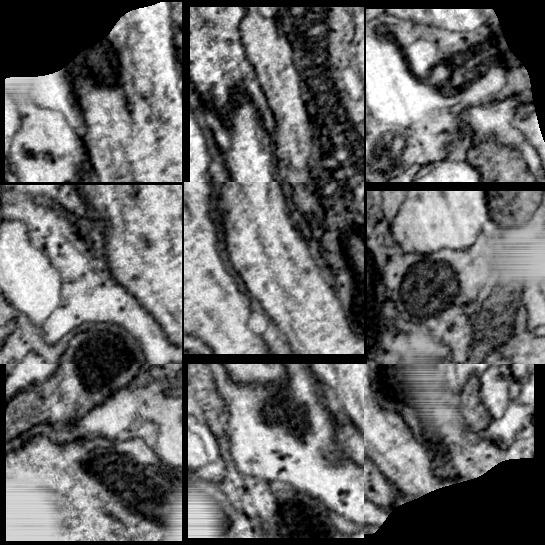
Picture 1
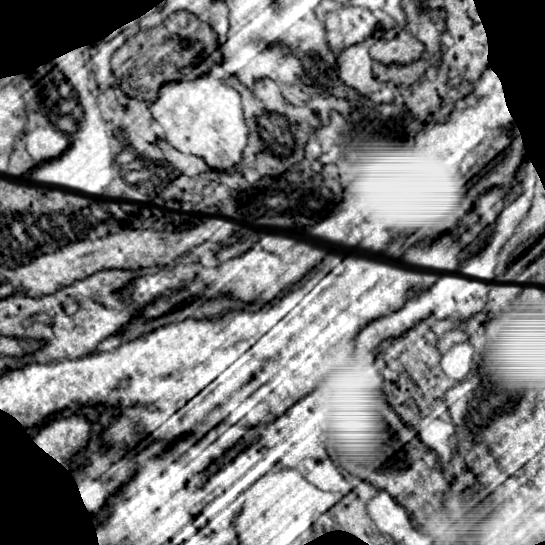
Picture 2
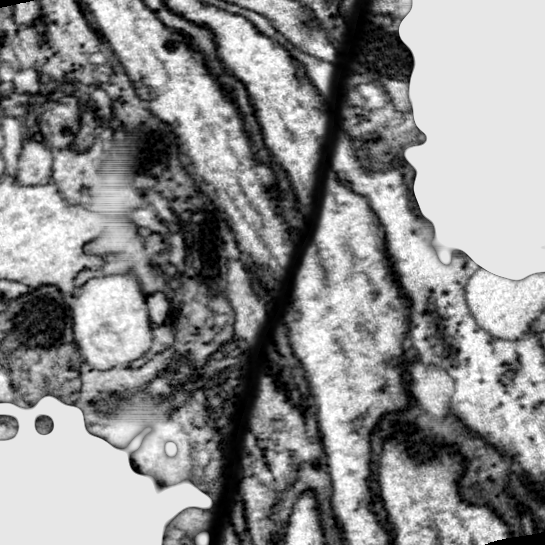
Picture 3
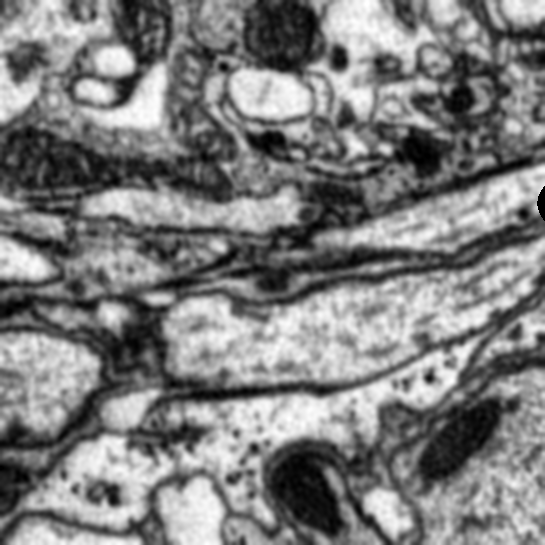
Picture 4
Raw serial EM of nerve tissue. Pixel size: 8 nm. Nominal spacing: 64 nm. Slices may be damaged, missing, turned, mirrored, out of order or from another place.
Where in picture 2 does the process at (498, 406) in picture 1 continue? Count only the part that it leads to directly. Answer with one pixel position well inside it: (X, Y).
(397, 45)

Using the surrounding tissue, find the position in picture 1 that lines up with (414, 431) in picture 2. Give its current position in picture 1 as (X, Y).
(108, 407)

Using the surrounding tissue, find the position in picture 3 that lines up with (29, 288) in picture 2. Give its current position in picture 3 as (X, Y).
(243, 513)

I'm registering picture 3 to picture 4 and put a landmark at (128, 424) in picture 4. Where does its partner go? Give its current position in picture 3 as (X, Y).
(441, 373)

